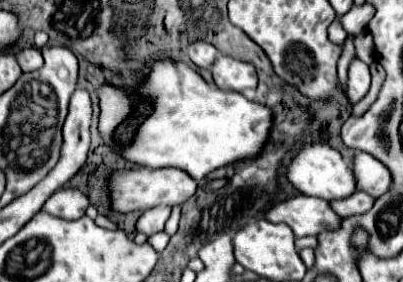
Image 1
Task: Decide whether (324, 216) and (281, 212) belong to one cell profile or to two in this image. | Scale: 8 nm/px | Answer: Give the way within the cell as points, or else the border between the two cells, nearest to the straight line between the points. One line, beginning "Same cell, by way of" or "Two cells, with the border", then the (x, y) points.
Same cell, by way of (302, 215)

